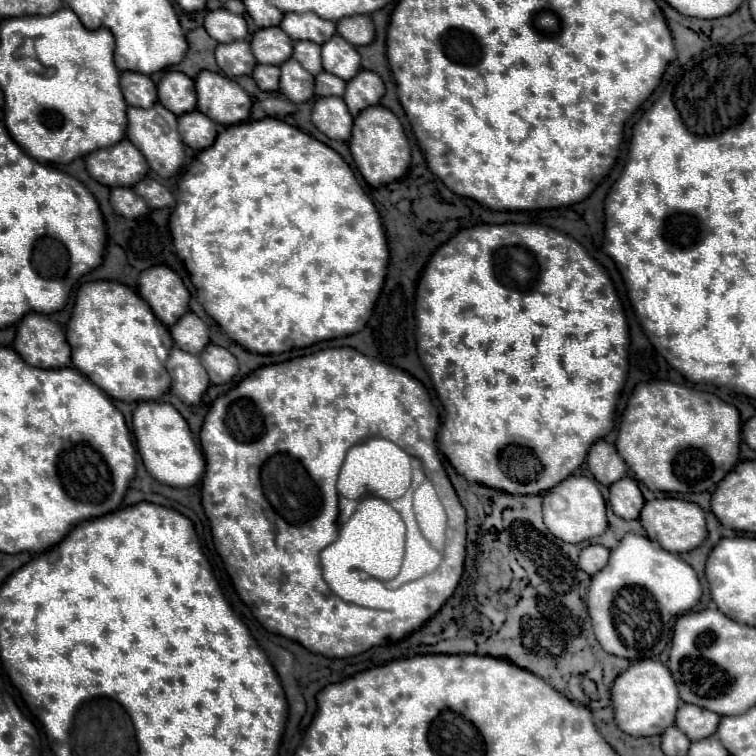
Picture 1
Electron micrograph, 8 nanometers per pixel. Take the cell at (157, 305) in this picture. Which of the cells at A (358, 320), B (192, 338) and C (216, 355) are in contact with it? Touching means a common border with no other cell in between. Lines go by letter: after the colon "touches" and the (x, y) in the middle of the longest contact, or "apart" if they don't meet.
A: touches (181, 279)
B: touches (179, 317)
C: apart

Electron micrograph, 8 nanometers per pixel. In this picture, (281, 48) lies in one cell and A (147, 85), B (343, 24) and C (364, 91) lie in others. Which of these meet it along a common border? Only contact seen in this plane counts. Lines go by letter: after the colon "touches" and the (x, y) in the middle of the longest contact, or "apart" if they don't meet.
A: apart
B: apart
C: apart

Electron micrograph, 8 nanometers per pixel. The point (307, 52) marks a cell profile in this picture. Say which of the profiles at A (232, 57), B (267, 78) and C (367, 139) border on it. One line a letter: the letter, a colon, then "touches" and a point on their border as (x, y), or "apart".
A: apart
B: apart
C: apart

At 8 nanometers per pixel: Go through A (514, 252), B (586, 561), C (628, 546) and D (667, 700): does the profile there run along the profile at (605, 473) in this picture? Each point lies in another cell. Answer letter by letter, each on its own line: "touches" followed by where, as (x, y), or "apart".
A: touches (589, 450)
B: apart
C: apart
D: apart

